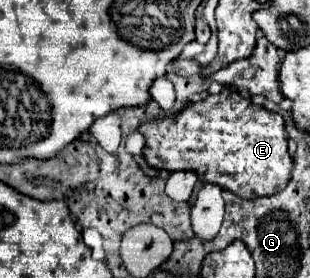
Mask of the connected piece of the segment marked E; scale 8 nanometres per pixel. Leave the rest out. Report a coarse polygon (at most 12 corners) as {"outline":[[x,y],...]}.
{"outline":[[226,87],[138,127],[154,169],[242,199],[290,181],[284,119]]}

